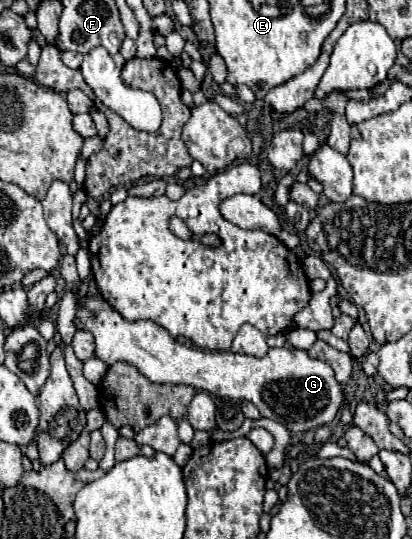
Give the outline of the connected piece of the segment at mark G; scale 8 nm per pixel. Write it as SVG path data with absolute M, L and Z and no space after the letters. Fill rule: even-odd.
M84 295L76 305L76 329L90 331L96 341L94 355L106 365L124 361L134 365L156 385L192 385L222 399L246 399L254 403L262 417L282 423L288 431L304 433L334 421L342 407L342 389L326 361L308 357L300 349L270 349L266 357L248 357L232 351L204 351L188 347L150 321L126 321L102 295Z

